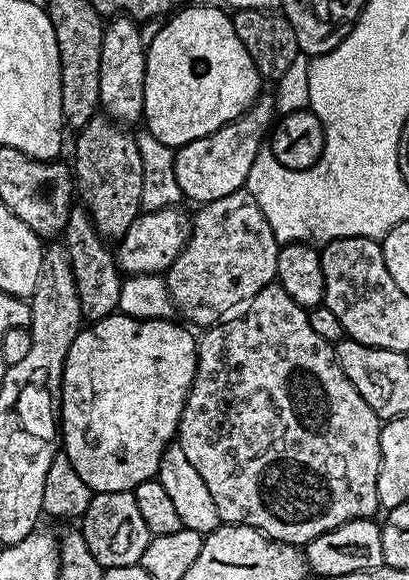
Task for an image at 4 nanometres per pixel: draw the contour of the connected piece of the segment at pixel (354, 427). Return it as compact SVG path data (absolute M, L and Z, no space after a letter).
M278 282L270 283L268 287L261 289L261 293L254 295L243 313L243 319L228 318L214 327L206 328L198 336L199 352L195 376L183 406L177 432L177 445L185 449L185 457L189 457L193 469L201 473L209 494L213 496L213 505L217 505L220 520L227 525L236 523L252 527L279 543L306 545L313 541L313 537L321 537L321 533L329 533L349 521L372 518L376 514L374 511L380 510L377 473L381 469L381 421L377 413L373 413L373 409L365 405L365 397L361 397L361 393L353 389L353 381L345 377L341 365L335 360L333 344L314 331L313 325L309 325L307 311L297 305L297 301L293 301L293 297L289 297L289 293L285 293Z

